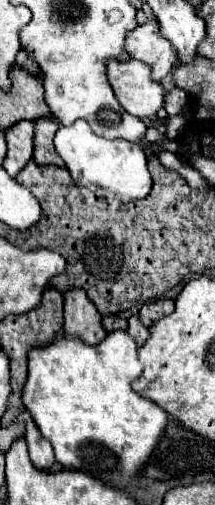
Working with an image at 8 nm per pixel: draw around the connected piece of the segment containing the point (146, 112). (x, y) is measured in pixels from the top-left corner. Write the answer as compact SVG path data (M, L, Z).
M135 59L109 61L107 79L115 91L117 101L131 115L145 119L163 107L165 89L161 83L151 81L151 69Z

